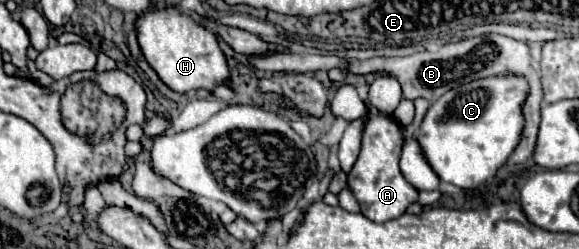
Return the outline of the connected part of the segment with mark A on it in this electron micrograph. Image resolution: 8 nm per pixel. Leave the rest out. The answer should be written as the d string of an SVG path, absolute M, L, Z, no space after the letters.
M368 112L364 134L362 134L362 150L360 156L348 174L348 186L354 192L362 214L374 222L388 222L406 212L410 204L418 200L418 190L402 176L400 172L400 154L404 146L402 126L394 116L384 116L380 112Z

